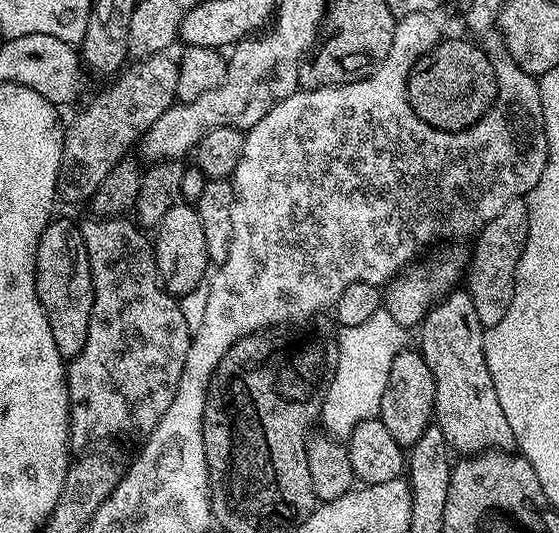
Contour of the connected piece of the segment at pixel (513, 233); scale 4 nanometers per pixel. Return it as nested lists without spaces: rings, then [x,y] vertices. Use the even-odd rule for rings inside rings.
[[[526,198],[514,199],[493,217],[474,236],[475,248],[471,251],[471,260],[465,263],[465,289],[477,309],[477,321],[484,329],[497,325],[513,301],[515,274],[521,261],[521,253],[529,237],[529,213]]]

